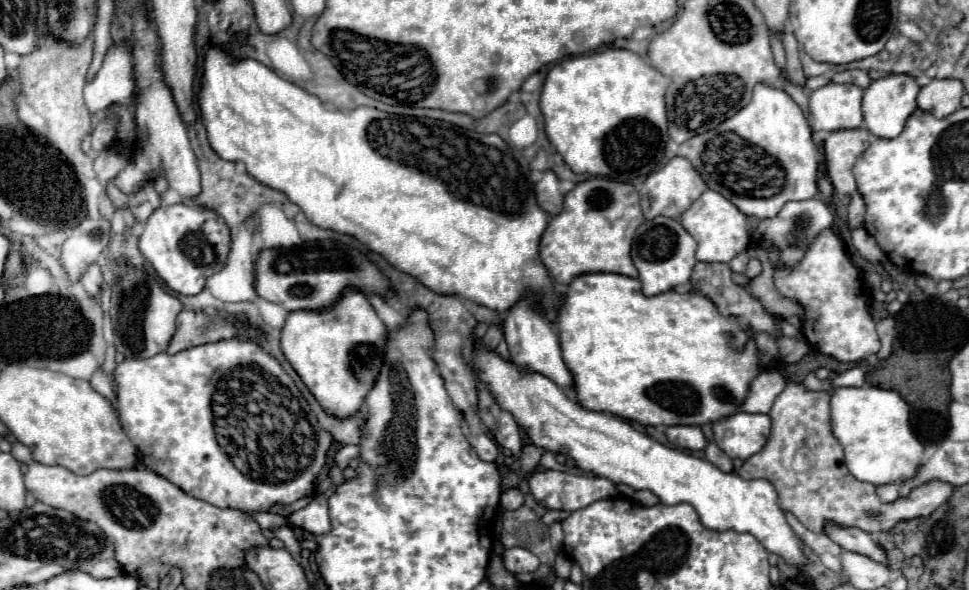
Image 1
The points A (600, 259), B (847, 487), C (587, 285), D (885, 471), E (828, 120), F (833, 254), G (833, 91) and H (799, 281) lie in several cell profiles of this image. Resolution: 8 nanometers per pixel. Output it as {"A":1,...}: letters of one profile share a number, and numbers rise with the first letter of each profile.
{"A":1,"B":2,"C":3,"D":4,"E":5,"F":6,"G":5,"H":6}

